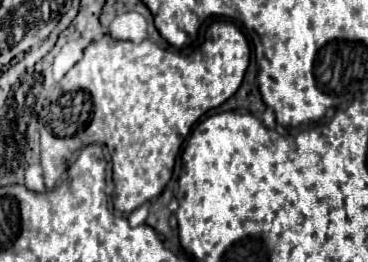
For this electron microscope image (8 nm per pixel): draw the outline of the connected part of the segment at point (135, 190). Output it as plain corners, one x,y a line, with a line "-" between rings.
215,21
207,31
213,33
213,44
202,44
197,51
189,55
159,49
149,39
141,43
131,43
131,41
115,41
113,37
105,35
103,39
91,43
85,49
83,59
61,79
61,89
91,91
93,105
105,99
103,105
109,105
113,109
113,117
115,117
115,131
113,131
115,147
111,151
113,183
115,183
113,205
119,213
129,215
133,209
141,207
143,203
163,193
165,185
173,175
177,153
185,137
189,135
191,127
207,111
223,105
231,95
235,95
235,91
243,83
251,55
245,35
233,23
227,21

